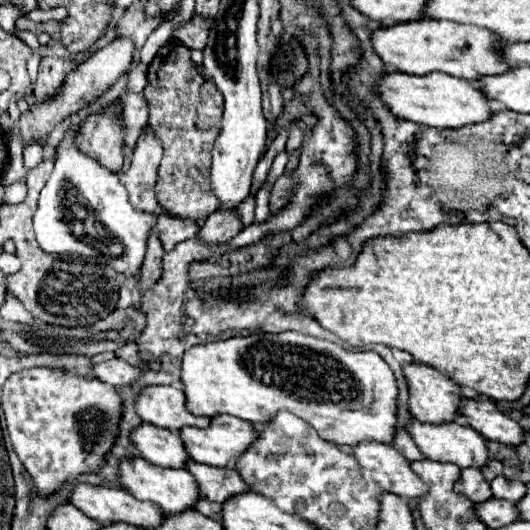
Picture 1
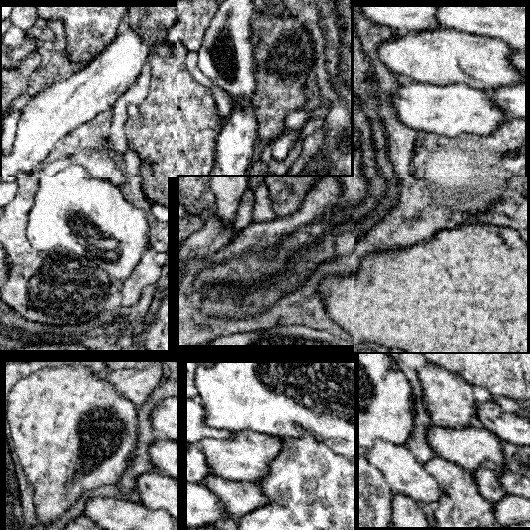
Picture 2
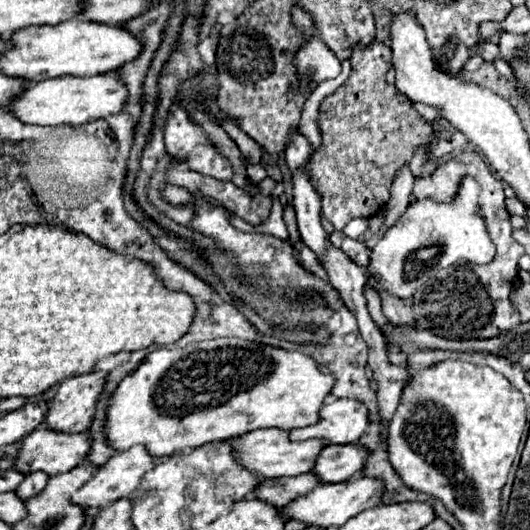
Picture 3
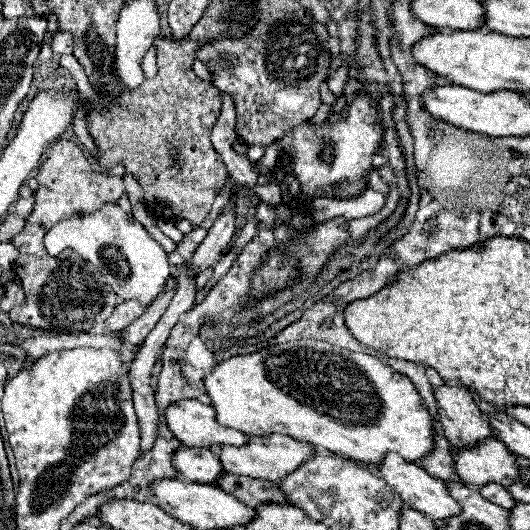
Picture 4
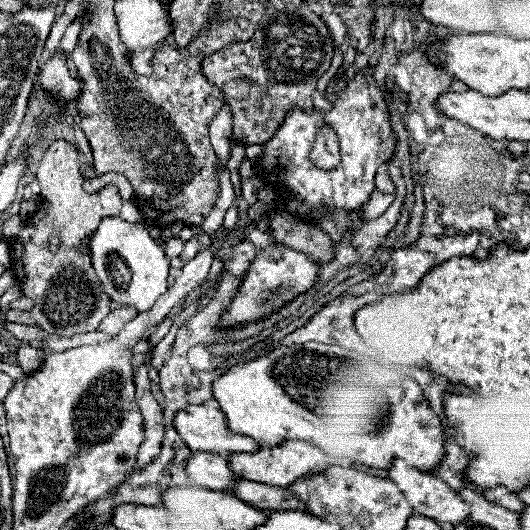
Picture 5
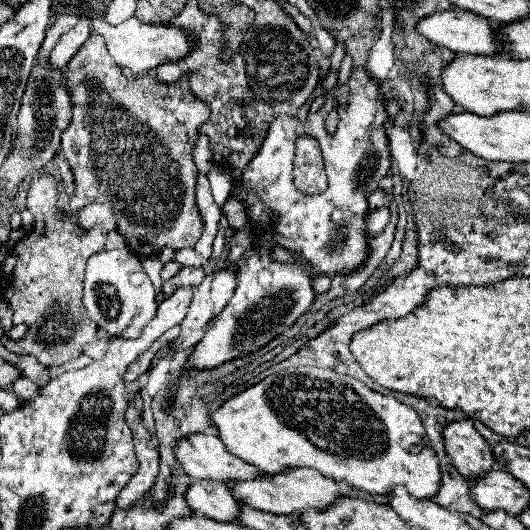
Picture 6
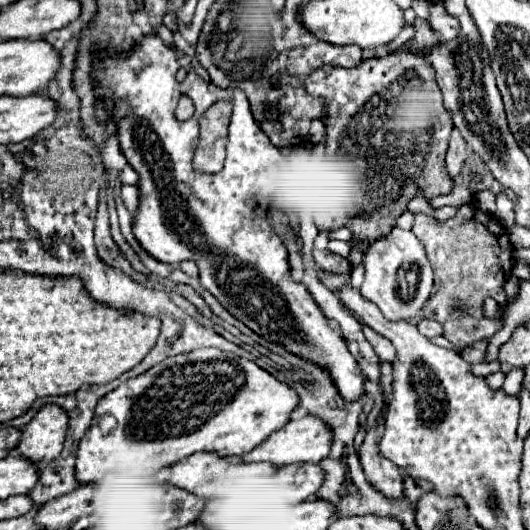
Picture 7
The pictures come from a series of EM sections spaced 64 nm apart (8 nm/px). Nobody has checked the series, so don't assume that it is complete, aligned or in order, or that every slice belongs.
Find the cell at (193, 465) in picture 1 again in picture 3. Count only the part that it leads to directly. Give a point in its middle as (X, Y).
(279, 491)

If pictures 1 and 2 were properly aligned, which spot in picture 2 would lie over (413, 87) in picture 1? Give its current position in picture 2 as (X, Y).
(407, 94)

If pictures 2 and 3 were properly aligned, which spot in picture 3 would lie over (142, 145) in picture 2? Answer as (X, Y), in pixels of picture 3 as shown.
(395, 145)

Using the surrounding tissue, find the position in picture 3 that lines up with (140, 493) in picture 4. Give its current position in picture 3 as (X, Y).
(383, 499)

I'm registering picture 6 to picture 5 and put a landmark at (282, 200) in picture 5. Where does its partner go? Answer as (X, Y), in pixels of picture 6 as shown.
(269, 222)

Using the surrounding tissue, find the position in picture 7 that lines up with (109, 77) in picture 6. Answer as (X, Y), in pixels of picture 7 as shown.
(405, 53)

